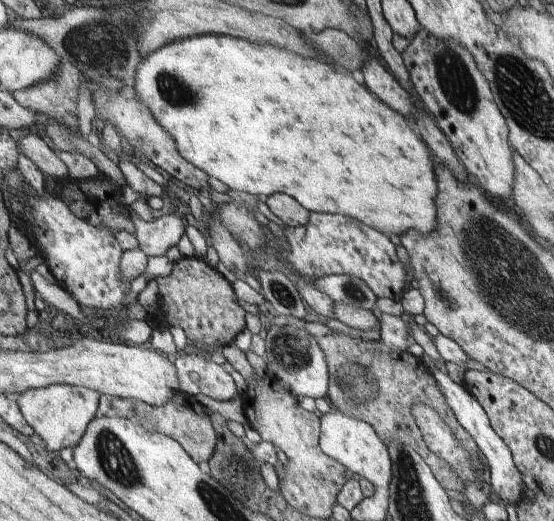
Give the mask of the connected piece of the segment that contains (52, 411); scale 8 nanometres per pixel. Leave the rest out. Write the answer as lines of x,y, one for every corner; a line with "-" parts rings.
63,384
29,390
17,398
17,406
25,422
42,439
47,450
58,453
63,448
74,449
82,441
90,423
96,418
99,403
100,394
97,391

